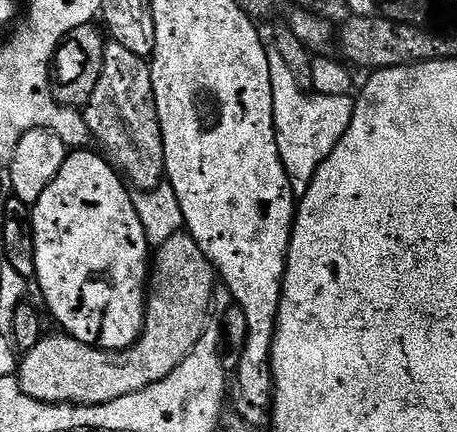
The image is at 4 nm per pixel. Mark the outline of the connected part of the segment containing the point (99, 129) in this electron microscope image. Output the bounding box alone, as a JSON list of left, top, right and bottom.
[83,41,165,191]

